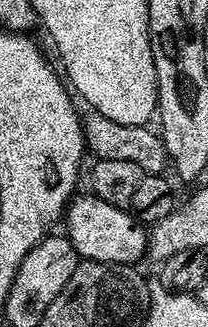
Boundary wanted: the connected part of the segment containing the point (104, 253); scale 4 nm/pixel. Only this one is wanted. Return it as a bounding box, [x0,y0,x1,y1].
[65,192,148,266]

